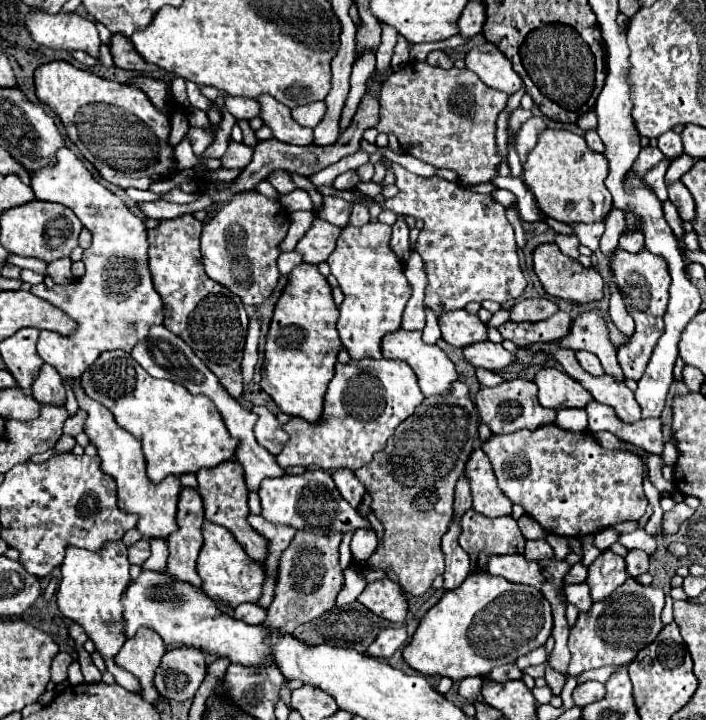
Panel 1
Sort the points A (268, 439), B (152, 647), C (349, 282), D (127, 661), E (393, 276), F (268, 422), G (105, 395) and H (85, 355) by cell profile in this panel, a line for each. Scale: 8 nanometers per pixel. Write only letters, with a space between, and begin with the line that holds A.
A F
B D
C E
G
H

